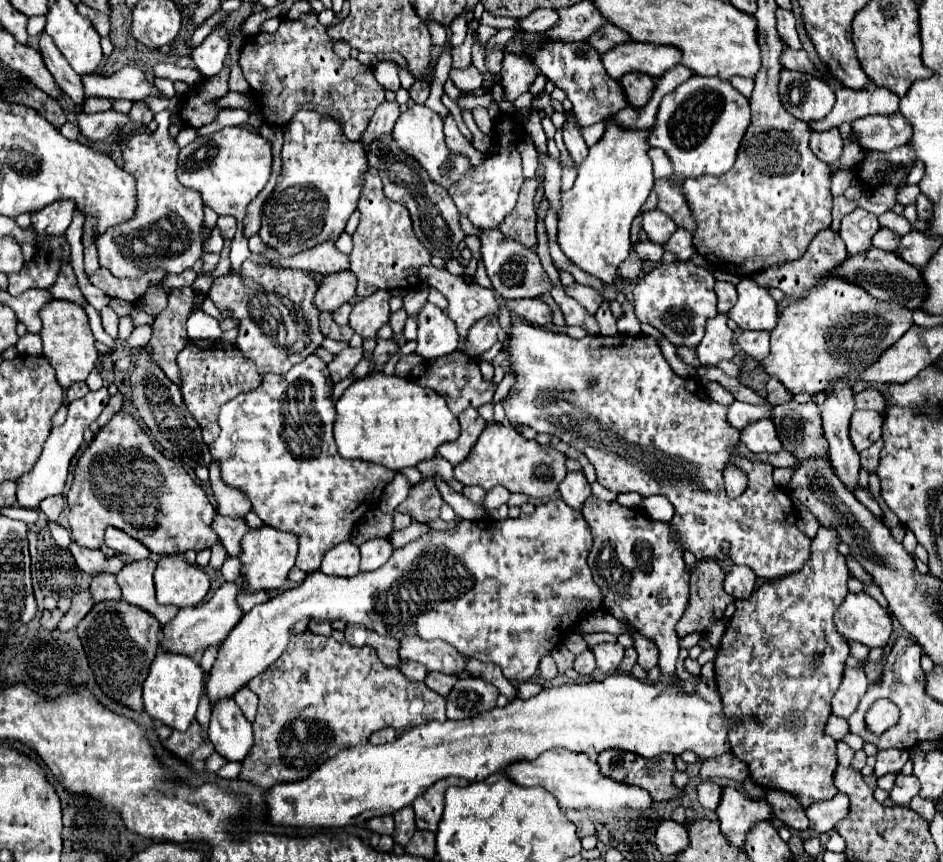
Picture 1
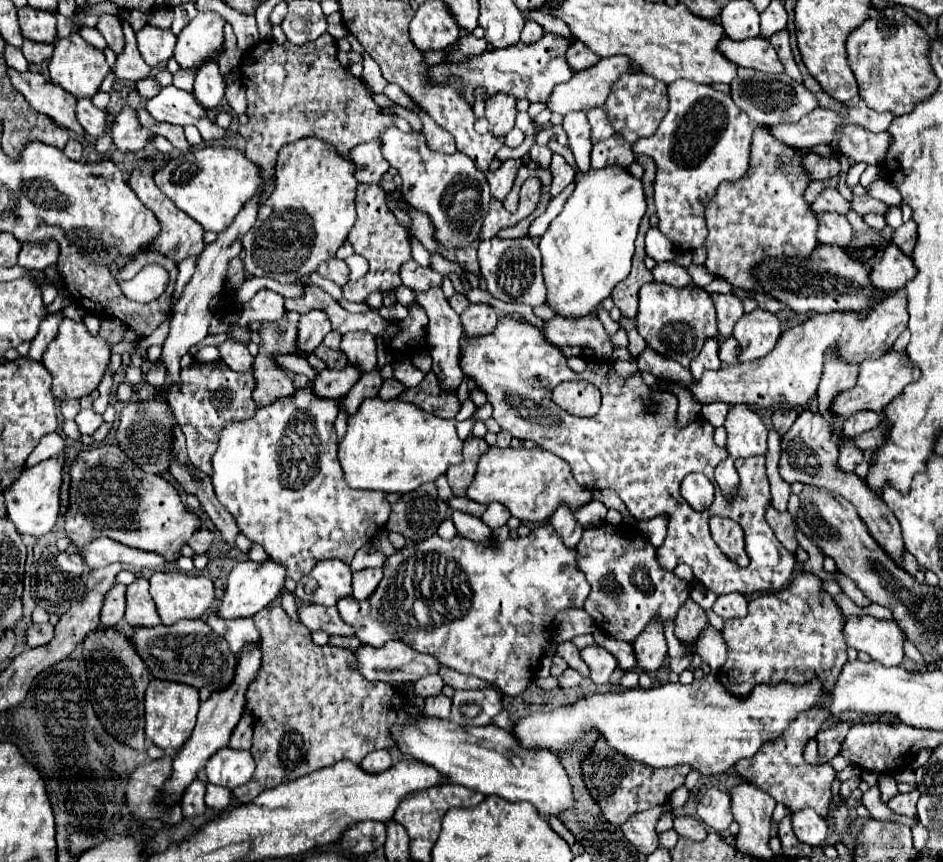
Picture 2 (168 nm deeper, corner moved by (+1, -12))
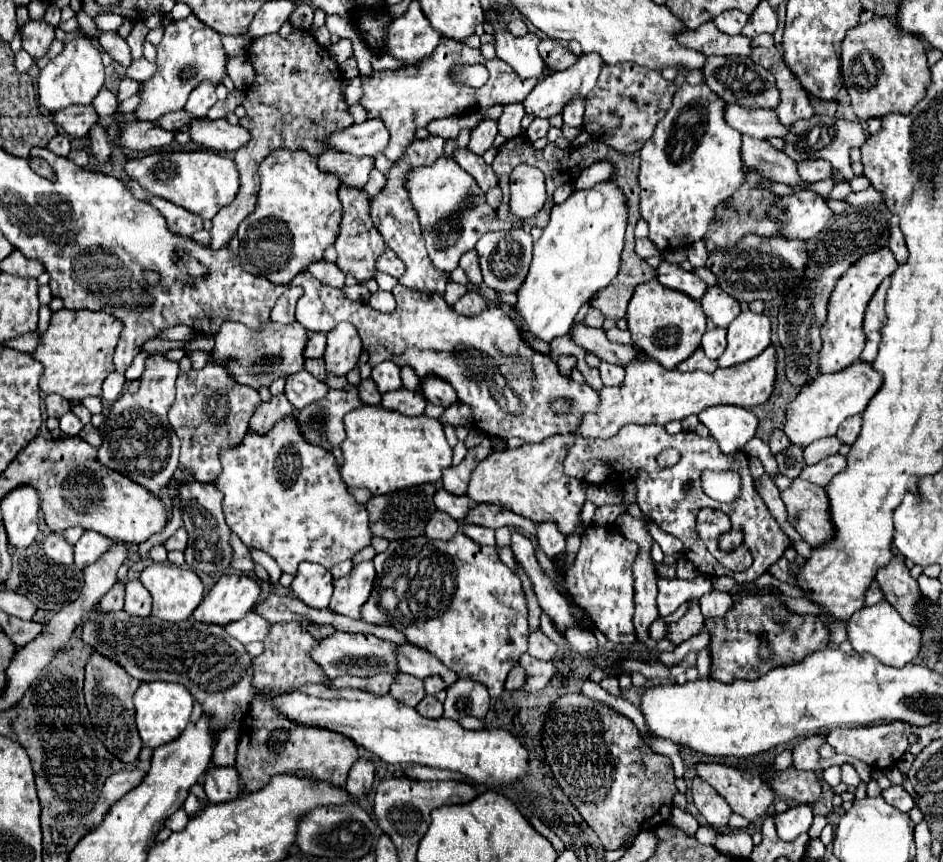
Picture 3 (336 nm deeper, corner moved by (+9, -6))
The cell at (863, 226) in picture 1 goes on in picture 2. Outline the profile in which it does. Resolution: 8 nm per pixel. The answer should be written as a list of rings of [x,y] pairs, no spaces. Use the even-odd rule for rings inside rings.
[[[819,214],[819,232],[817,238],[821,244],[847,248],[855,232],[845,216],[841,214]]]

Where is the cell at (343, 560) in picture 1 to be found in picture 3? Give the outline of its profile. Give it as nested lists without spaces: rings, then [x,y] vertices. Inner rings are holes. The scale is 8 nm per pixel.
[[[301,562],[291,584],[295,596],[311,608],[327,608],[333,594],[333,578],[327,568],[313,562]]]

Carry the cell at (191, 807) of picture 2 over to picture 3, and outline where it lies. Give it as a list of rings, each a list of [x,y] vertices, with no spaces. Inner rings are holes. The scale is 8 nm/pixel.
[[[179,808],[175,814],[171,814],[171,818],[165,822],[165,826],[167,826],[171,832],[179,832],[179,830],[183,830],[183,828],[187,826],[187,822],[189,822],[189,816],[185,814],[183,808]]]

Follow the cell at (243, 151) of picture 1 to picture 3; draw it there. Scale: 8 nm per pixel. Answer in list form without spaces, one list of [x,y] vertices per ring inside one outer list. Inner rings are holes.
[[[213,150],[197,152],[171,152],[171,154],[149,154],[139,160],[127,160],[125,172],[147,192],[161,196],[177,206],[183,206],[203,220],[211,220],[223,206],[231,204],[239,190],[239,172],[231,158],[225,158]]]

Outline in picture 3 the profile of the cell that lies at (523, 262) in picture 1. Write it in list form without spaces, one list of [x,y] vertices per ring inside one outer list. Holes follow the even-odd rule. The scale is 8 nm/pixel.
[[[511,228],[511,230],[483,234],[481,240],[477,242],[475,250],[479,254],[479,264],[483,270],[485,284],[497,292],[515,292],[529,272],[531,248],[533,248],[533,238],[523,228]]]

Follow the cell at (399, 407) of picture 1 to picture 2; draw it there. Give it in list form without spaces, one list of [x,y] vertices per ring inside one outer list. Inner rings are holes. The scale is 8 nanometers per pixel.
[[[379,396],[363,400],[347,420],[347,432],[339,442],[339,462],[351,488],[369,488],[383,492],[411,492],[425,482],[435,482],[447,466],[459,464],[463,440],[457,436],[455,420],[431,416],[415,404],[399,398],[381,400]]]

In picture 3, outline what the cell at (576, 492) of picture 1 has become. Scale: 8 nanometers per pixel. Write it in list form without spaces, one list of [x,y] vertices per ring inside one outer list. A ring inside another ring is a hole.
[[[543,522],[537,526],[537,540],[545,556],[551,560],[565,550],[565,536],[561,536],[553,522]]]

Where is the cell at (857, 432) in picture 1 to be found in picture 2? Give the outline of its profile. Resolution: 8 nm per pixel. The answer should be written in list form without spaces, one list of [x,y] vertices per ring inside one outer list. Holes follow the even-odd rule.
[[[841,438],[839,442],[839,468],[845,472],[853,472],[857,464],[863,462],[863,450],[853,444],[851,438]]]

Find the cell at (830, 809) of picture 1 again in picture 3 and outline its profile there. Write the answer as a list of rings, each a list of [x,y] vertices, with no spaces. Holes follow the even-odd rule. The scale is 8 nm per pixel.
[[[791,806],[787,812],[775,814],[775,828],[781,840],[785,838],[797,838],[803,832],[809,832],[813,822],[813,812],[809,806]]]

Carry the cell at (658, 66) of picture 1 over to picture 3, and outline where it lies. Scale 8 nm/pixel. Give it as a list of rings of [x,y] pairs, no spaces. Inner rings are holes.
[[[581,54],[579,60],[571,68],[563,72],[553,72],[549,78],[539,80],[537,86],[529,92],[529,96],[521,102],[525,108],[525,114],[531,114],[535,118],[551,118],[555,114],[561,114],[565,104],[573,96],[587,96],[593,90],[597,76],[601,72],[601,66],[603,66],[603,60],[599,58],[599,54]]]

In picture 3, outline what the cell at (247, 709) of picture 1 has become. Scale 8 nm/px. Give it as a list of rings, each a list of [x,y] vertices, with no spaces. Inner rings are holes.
[[[231,726],[231,728],[219,732],[215,752],[213,752],[213,764],[215,766],[235,766],[237,740],[239,740],[237,726]]]

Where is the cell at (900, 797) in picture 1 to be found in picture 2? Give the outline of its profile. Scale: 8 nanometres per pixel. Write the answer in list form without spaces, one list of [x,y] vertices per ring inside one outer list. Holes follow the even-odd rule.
[[[913,790],[913,792],[909,792],[909,794],[897,794],[895,798],[891,798],[889,800],[889,808],[893,810],[893,812],[897,812],[897,814],[905,814],[905,816],[915,816],[915,804],[917,804],[917,800],[919,800],[919,792],[917,790]]]

